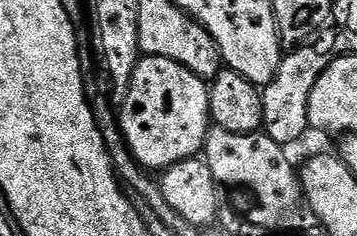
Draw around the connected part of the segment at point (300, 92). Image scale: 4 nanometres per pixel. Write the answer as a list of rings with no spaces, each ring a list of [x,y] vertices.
[[[301,45],[290,50],[278,67],[277,76],[269,86],[262,90],[262,117],[264,132],[284,147],[299,140],[309,129],[308,98],[312,96],[313,86],[320,79],[321,73],[328,68],[332,54],[323,53]]]

